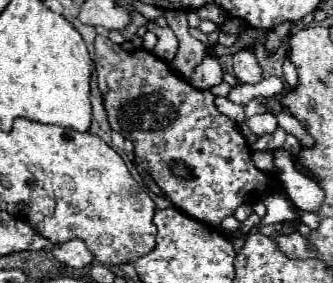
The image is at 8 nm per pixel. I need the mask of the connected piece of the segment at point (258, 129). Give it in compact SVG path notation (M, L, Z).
M261 114L261 116L253 116L247 120L247 126L251 128L253 134L257 136L265 136L271 134L277 128L277 120L273 114Z

